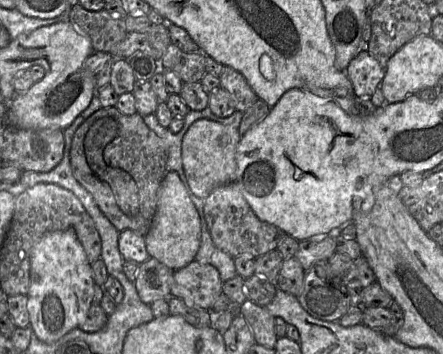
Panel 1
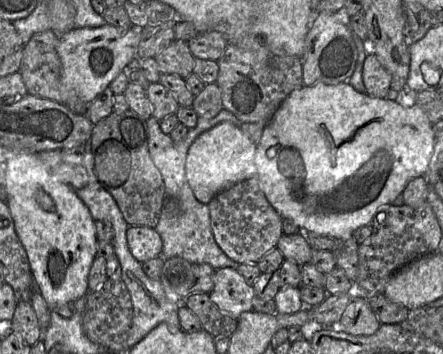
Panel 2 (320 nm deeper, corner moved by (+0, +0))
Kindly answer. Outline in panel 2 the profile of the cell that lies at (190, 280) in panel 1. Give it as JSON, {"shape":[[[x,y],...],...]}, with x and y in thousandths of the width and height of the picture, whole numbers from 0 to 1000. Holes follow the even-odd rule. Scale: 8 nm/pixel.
{"shape":[[[490,760],[481,791],[483,811],[472,839],[499,881],[537,901],[546,884],[571,876],[573,814],[535,760]]]}

